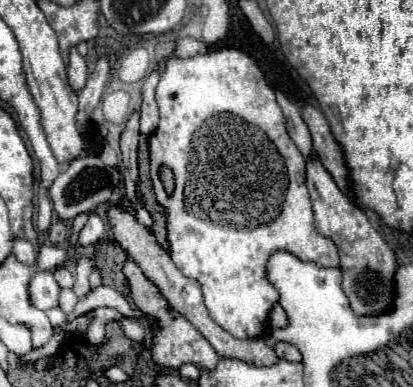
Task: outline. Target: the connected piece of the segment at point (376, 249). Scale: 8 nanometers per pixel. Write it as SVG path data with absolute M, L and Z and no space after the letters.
M319 160L307 164L307 188L315 212L315 230L333 240L339 250L339 270L341 270L341 288L349 298L349 306L357 316L379 316L393 310L395 300L395 270L397 260L393 250L387 246L383 236L371 226L365 212L349 202L349 198L337 188L331 174L323 168Z

